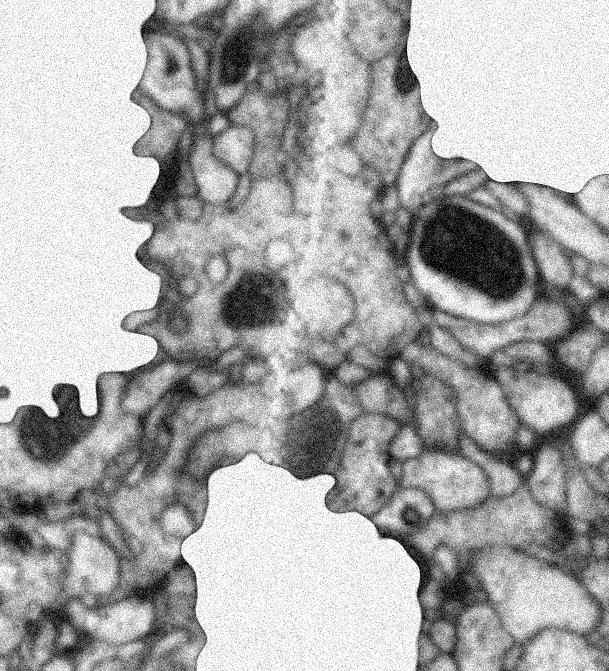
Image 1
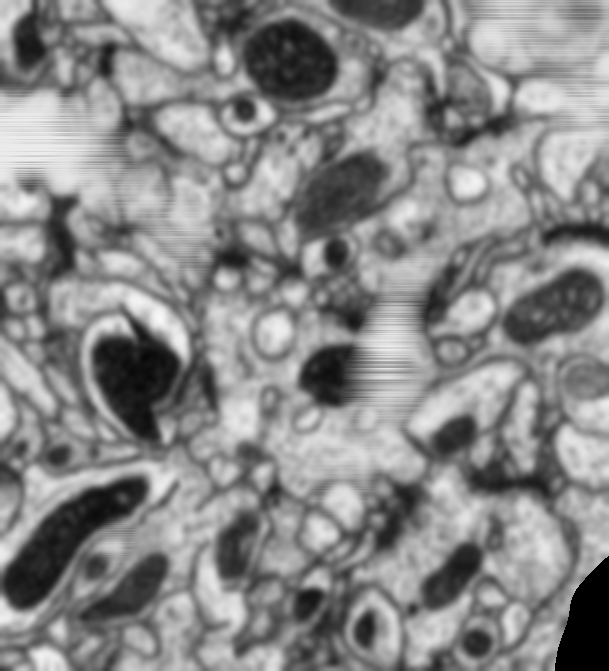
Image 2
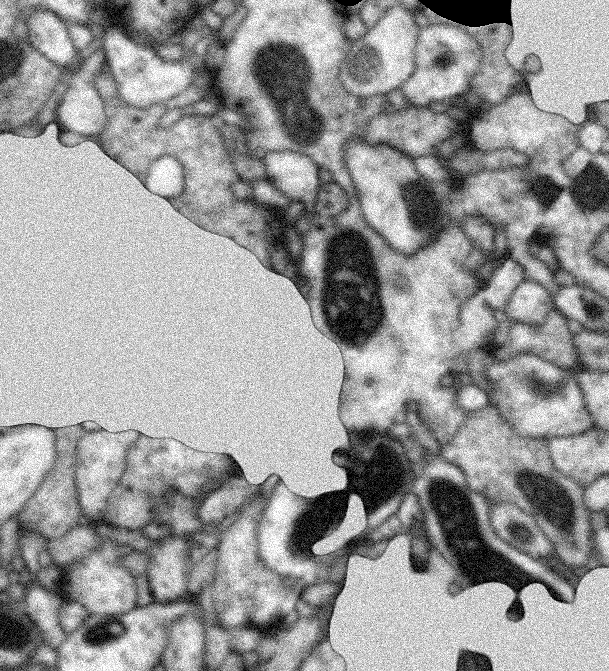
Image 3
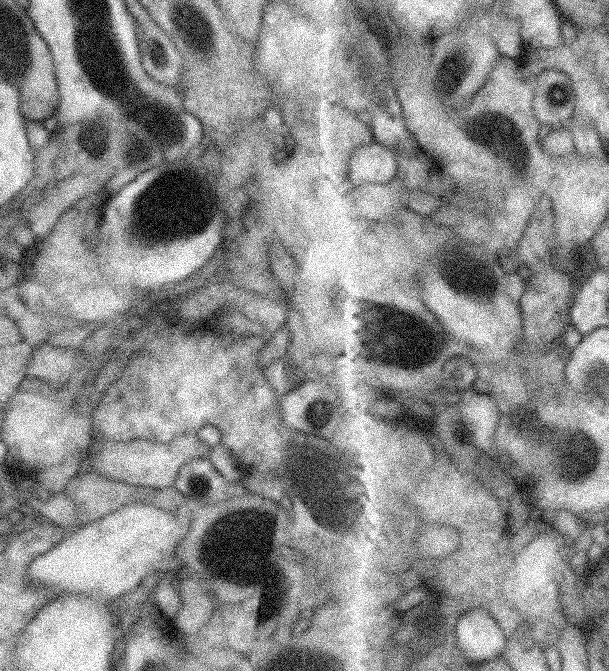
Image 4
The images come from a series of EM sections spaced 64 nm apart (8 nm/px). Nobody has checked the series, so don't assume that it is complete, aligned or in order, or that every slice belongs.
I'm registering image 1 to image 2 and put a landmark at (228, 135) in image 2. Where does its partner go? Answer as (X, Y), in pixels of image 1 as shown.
(420, 485)

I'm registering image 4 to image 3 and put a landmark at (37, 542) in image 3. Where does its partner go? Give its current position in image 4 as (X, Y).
(56, 503)

